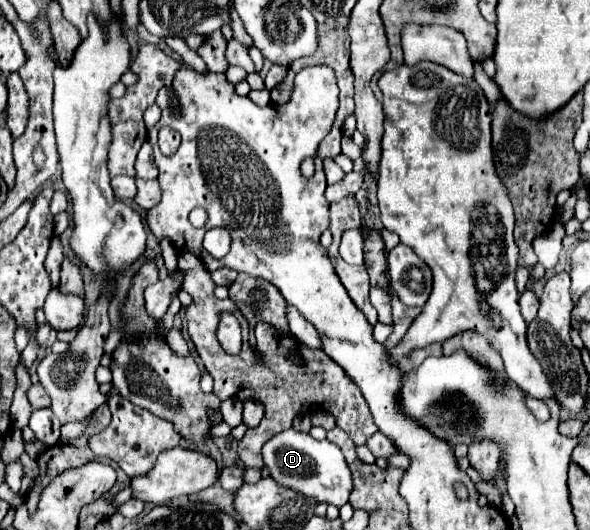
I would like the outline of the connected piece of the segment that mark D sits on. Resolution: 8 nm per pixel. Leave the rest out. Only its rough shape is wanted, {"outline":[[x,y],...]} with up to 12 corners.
{"outline":[[291,427],[263,446],[271,476],[337,508],[351,472],[337,444]]}

